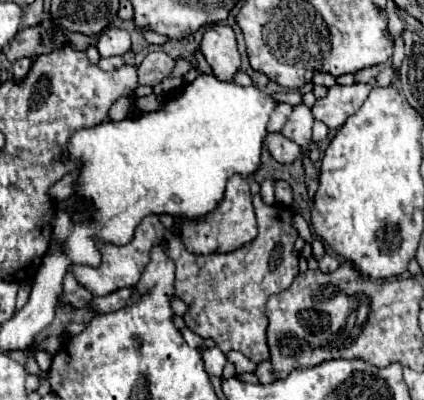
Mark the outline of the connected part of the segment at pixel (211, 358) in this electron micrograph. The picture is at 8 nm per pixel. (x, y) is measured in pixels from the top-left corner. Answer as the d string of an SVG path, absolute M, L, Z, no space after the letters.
M207 348L207 350L203 350L203 362L205 362L205 370L209 374L221 376L221 372L227 364L227 358L219 348Z

